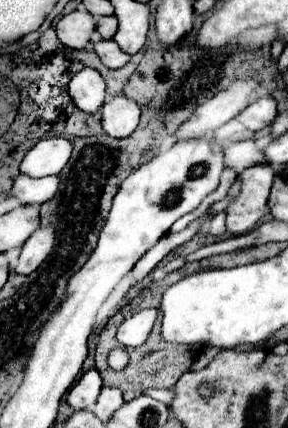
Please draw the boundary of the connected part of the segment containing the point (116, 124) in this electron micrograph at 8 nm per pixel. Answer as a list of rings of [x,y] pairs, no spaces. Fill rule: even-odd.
[[[118,94],[112,100],[108,100],[102,108],[102,126],[104,132],[112,138],[128,138],[140,118],[140,108],[134,100]]]

